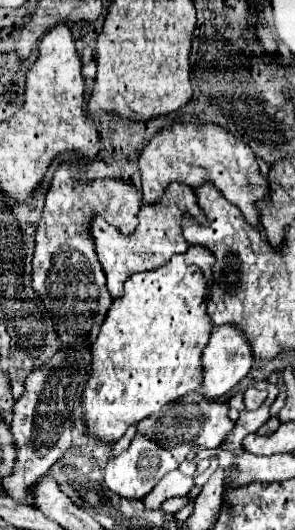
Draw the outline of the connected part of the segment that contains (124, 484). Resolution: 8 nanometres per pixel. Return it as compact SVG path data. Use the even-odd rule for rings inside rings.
M136 434L130 442L130 446L120 452L118 456L112 456L104 468L104 482L106 486L120 494L120 496L126 496L126 498L144 498L156 484L158 480L170 472L170 470L176 470L178 468L178 462L176 458L172 456L170 450L162 448L160 444L156 444L154 440L150 440L148 436L144 434Z

